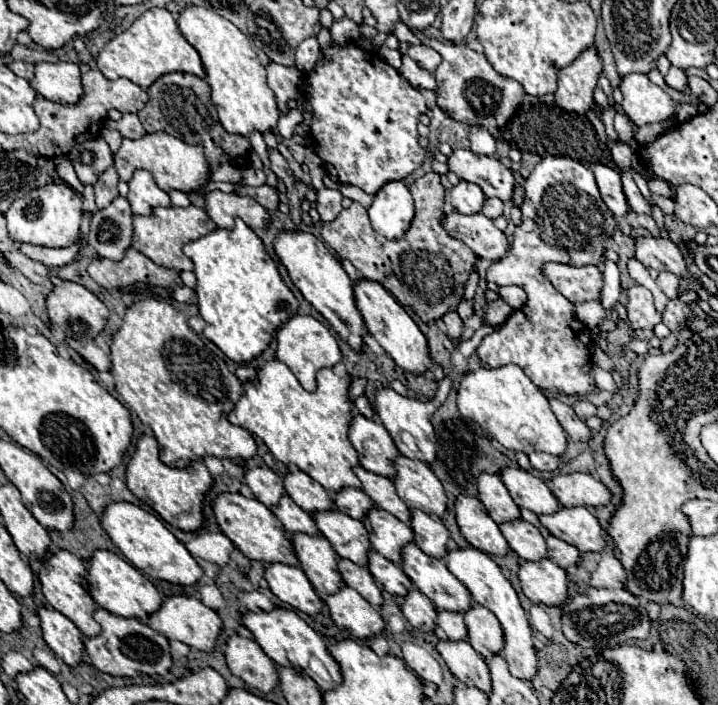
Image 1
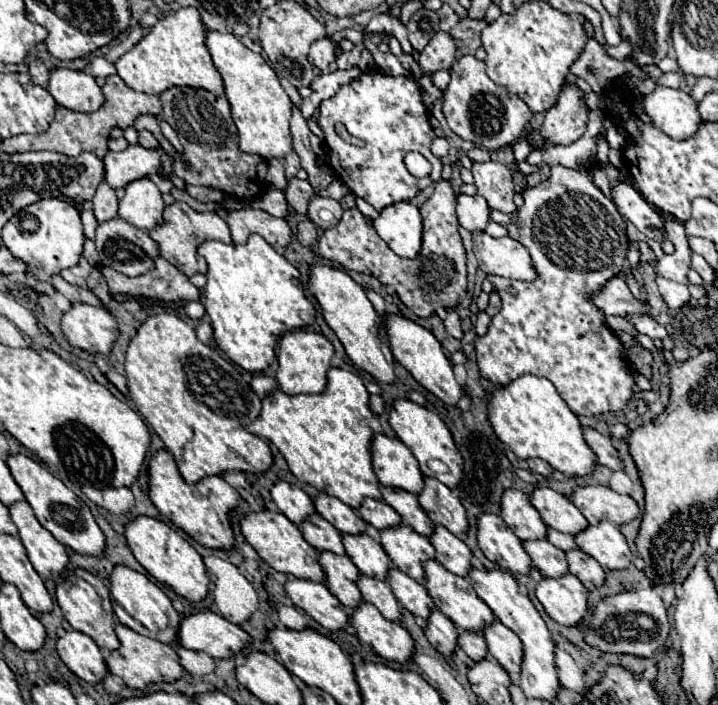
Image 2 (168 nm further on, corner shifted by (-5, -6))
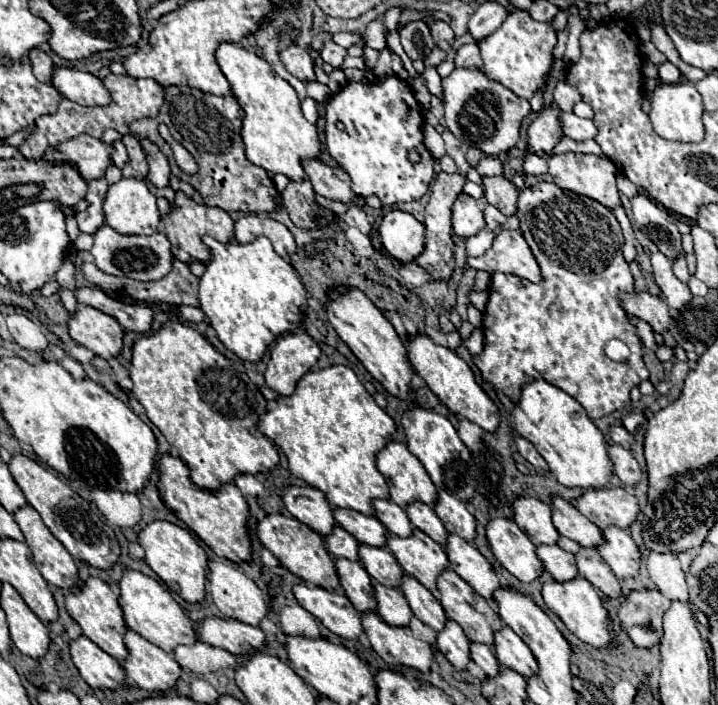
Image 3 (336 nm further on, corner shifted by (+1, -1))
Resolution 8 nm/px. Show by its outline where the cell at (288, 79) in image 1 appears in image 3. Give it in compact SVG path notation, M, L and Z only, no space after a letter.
M309 160L303 166L319 196L323 196L327 200L343 202L343 204L349 204L357 198L349 186L349 174L345 170L341 170L339 166L329 168L319 160Z

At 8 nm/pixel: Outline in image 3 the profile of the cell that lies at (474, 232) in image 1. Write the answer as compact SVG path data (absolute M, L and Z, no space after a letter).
M503 230L493 246L477 258L467 258L467 266L485 272L515 274L531 282L541 282L541 268L519 230Z

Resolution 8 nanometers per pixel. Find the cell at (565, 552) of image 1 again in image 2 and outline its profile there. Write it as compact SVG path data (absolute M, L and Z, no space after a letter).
M571 549L565 553L567 555L567 563L569 563L569 573L573 573L577 579L581 579L583 583L601 587L605 583L605 571L599 563L595 563L595 559L591 559L587 553L579 551L579 549Z

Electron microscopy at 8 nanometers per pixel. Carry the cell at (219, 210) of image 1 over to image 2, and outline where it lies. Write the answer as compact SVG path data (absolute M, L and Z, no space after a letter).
M263 209L229 211L225 217L235 243L245 243L251 233L261 235L271 247L283 249L291 243L291 227L285 219L277 219Z

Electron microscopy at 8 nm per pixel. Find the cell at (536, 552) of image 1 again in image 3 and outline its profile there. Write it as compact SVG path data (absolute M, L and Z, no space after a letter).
M537 546L537 554L545 564L545 570L551 572L557 582L567 582L579 576L577 562L571 552L565 552L559 546Z

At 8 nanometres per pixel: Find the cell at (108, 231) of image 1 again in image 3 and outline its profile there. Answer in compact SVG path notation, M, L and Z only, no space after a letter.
M107 224L101 226L93 236L93 256L95 264L101 272L115 274L115 276L127 276L133 280L159 280L173 268L173 254L171 244L163 232L151 234L151 236L123 236L117 234Z

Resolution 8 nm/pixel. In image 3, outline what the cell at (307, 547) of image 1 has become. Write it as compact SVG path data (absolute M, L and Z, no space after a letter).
M337 558L337 572L341 586L345 590L345 596L351 600L351 604L365 614L365 610L377 610L377 602L373 602L373 582L363 568L361 562L351 562L345 558Z

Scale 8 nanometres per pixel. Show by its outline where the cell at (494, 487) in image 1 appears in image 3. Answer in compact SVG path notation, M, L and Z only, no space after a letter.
M517 498L513 504L513 520L529 538L533 538L531 542L535 546L557 544L559 540L559 532L551 522L551 506L537 498Z

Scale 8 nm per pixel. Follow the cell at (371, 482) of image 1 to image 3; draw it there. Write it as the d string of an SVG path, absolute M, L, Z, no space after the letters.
M413 502L405 508L405 512L407 512L407 516L415 528L419 528L427 536L431 536L441 546L445 546L445 538L449 536L449 532L445 530L445 526L437 518L437 514L433 514L433 506L427 506L423 502Z

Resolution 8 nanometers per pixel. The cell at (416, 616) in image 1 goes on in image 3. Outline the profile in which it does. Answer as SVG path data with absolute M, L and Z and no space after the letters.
M447 620L445 628L437 634L437 644L439 644L439 650L447 656L447 660L457 670L465 670L467 668L467 664L471 660L469 640L467 640L463 628L457 622Z

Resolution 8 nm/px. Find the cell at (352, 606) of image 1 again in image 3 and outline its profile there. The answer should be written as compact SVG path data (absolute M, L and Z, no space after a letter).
M375 612L363 614L363 628L373 650L387 664L401 664L421 672L429 672L435 664L433 648L411 634L407 626L389 626Z

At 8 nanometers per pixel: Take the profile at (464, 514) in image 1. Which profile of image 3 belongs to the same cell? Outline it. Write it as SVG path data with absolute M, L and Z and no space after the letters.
M495 518L487 524L487 542L489 548L493 550L495 558L513 574L517 576L521 582L533 582L543 574L543 562L537 558L537 548L535 544L529 540L529 536L509 518Z

